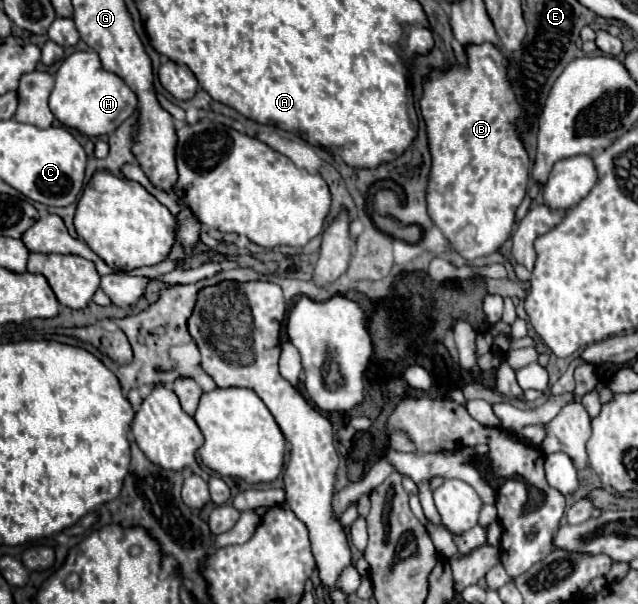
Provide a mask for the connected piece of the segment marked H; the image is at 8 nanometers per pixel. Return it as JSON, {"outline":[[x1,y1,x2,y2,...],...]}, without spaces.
{"outline":[[76,51,60,65,56,73,56,85,50,93,52,115,70,129,78,129,88,137,100,137,116,131,128,117,136,113,138,99,132,89,114,73,108,73,100,65,96,51]]}

